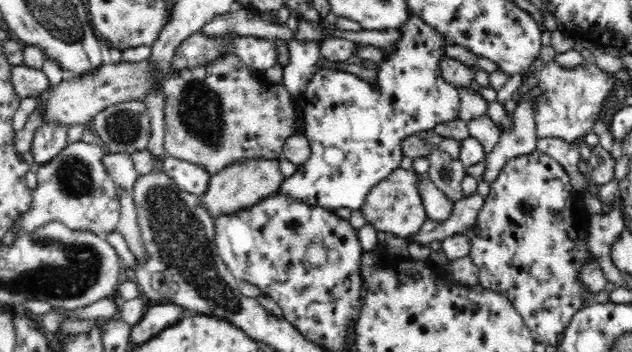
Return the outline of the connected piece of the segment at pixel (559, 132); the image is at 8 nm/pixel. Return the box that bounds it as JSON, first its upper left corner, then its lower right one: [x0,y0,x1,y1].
[535,43,616,142]

